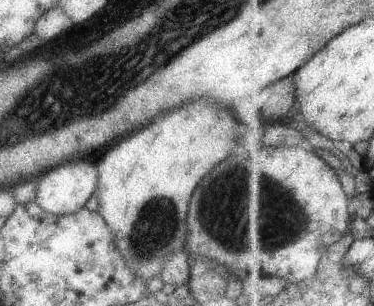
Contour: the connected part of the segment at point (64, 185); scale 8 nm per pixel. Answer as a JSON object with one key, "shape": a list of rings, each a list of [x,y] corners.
{"shape":[[[78,157],[69,163],[52,168],[44,176],[40,177],[36,186],[35,203],[46,213],[52,215],[74,214],[85,208],[86,202],[94,195],[98,186],[97,163]]]}

